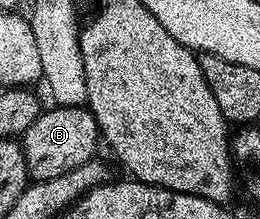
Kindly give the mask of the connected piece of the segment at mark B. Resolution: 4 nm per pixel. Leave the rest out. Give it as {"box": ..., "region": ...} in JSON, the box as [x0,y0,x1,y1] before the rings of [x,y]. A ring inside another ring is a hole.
{"box":[23,105,98,182],"region":[[[54,105],[52,109],[42,109],[35,124],[31,124],[25,129],[23,135],[29,177],[34,182],[63,176],[63,172],[71,172],[71,168],[79,168],[79,164],[87,164],[98,153],[97,121],[88,108]]]}

